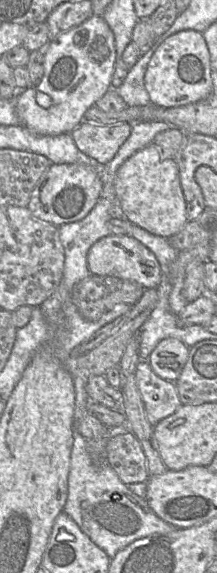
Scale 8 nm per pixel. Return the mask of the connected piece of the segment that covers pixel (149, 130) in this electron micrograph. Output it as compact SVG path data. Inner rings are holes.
M163 121L137 122L132 125L131 134L118 149L112 160L106 165L114 181L119 167L134 153L152 144L155 136L162 131L173 128L173 125Z

